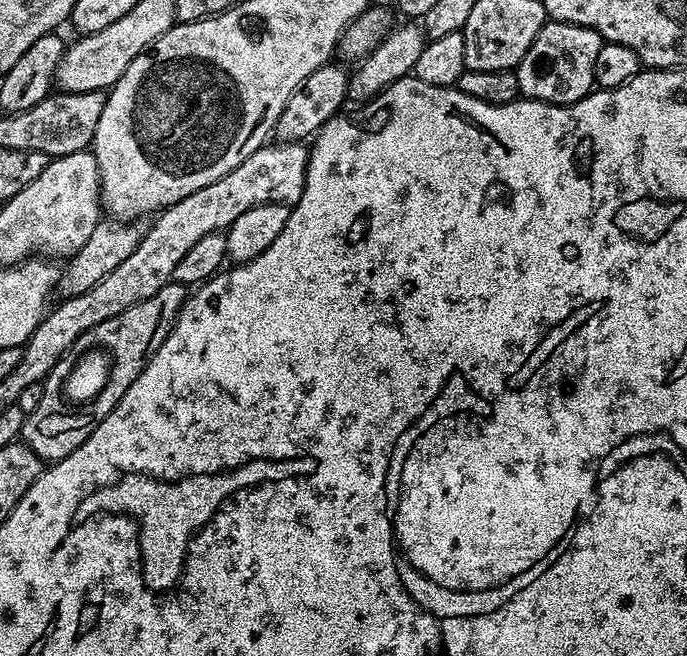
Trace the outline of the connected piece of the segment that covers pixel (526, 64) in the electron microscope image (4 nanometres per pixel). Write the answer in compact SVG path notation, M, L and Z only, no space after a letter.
M549 19L534 38L530 50L526 50L522 62L514 69L521 97L547 104L578 102L593 91L596 82L594 62L598 59L598 50L602 50L605 43L604 37L593 28Z

